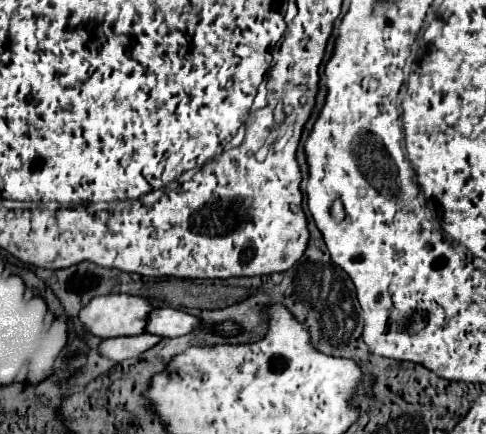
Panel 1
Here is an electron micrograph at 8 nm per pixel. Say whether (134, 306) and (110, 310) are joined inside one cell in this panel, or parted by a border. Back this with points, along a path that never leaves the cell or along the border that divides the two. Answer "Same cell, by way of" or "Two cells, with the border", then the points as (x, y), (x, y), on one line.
Same cell, by way of (124, 318)

